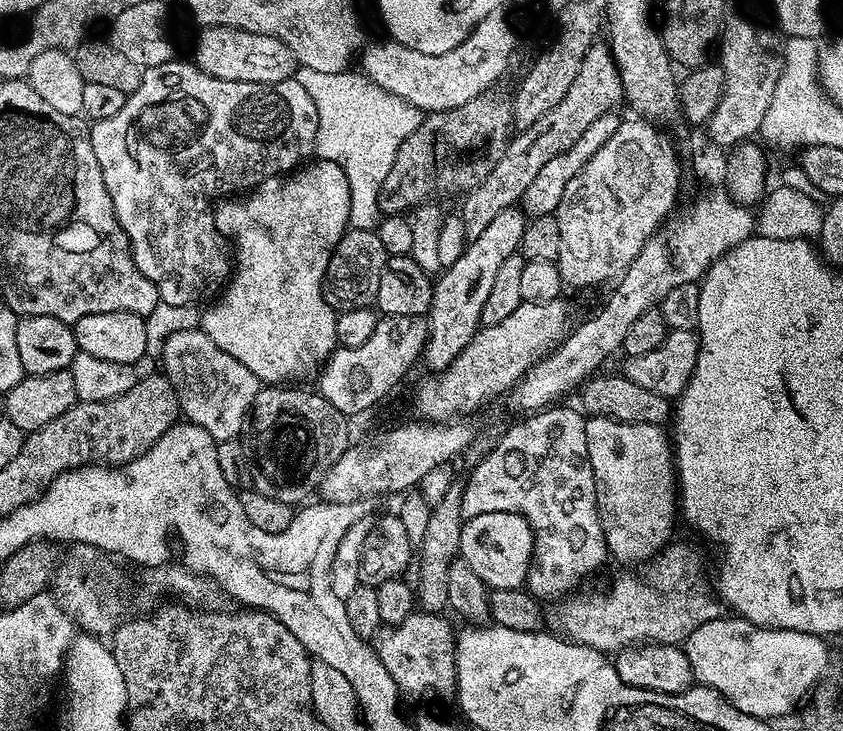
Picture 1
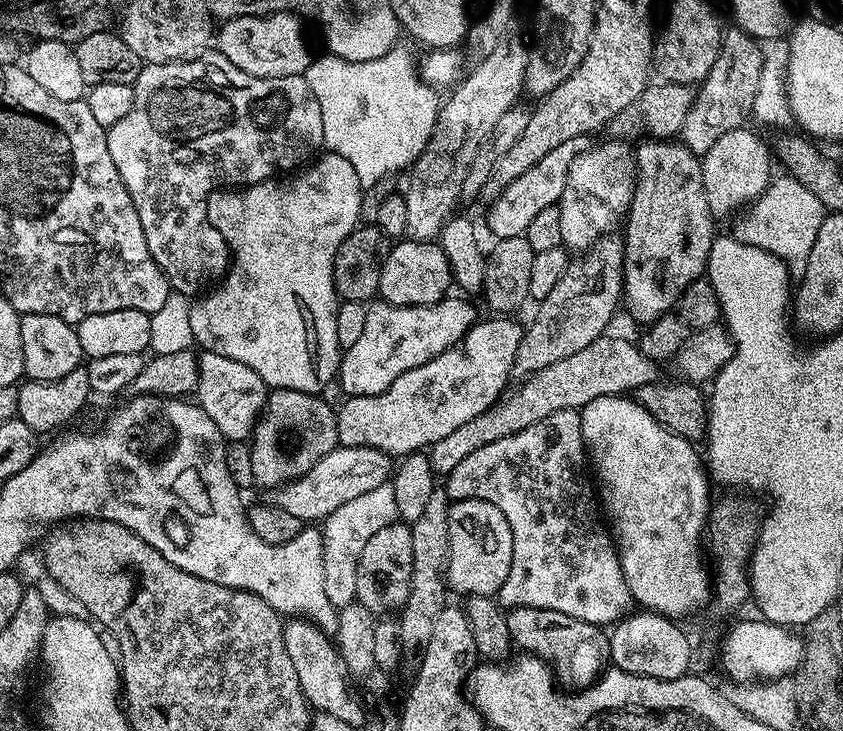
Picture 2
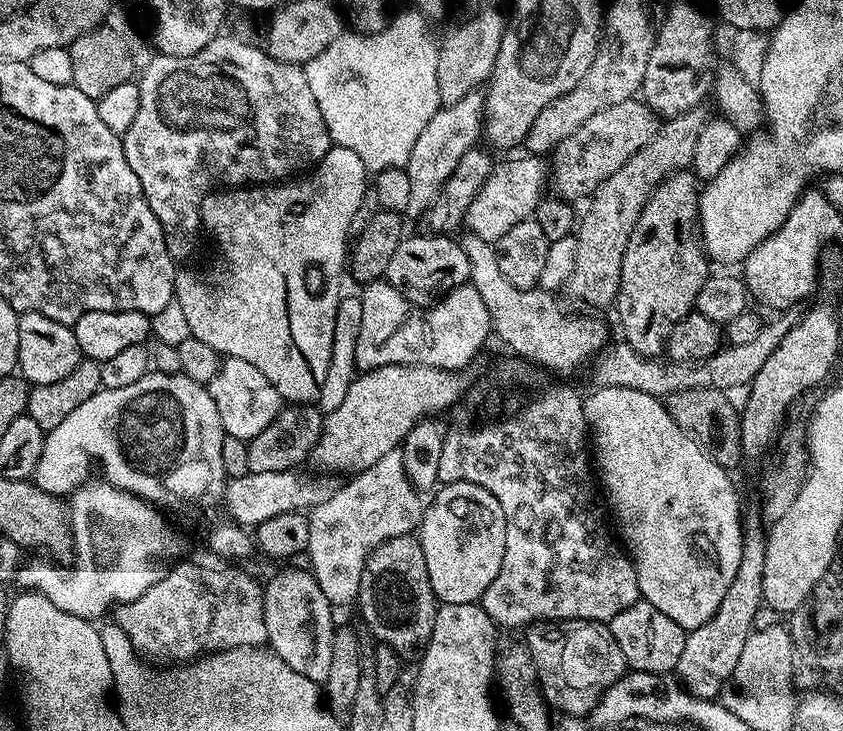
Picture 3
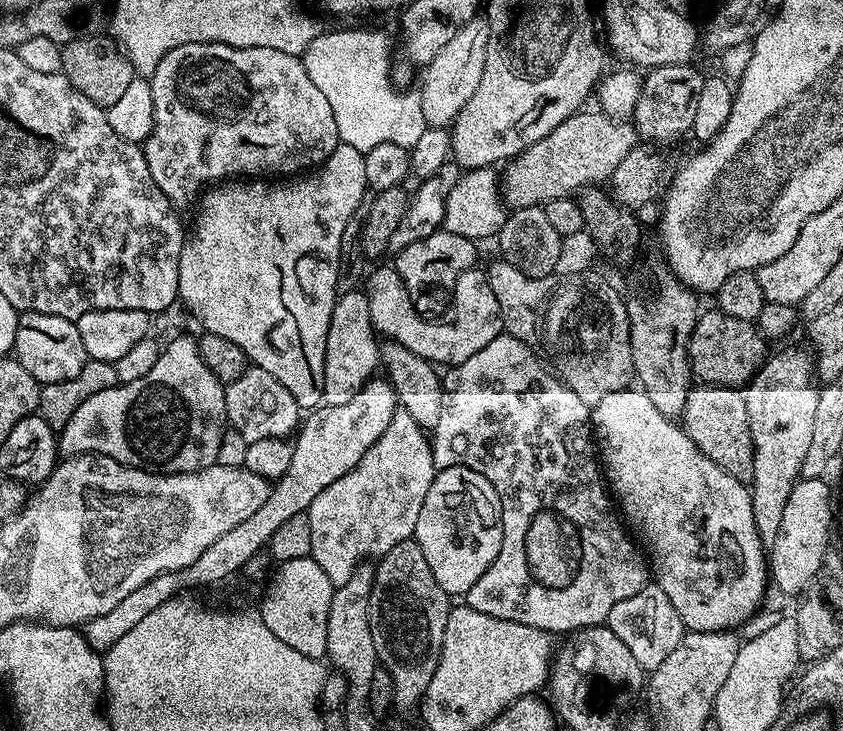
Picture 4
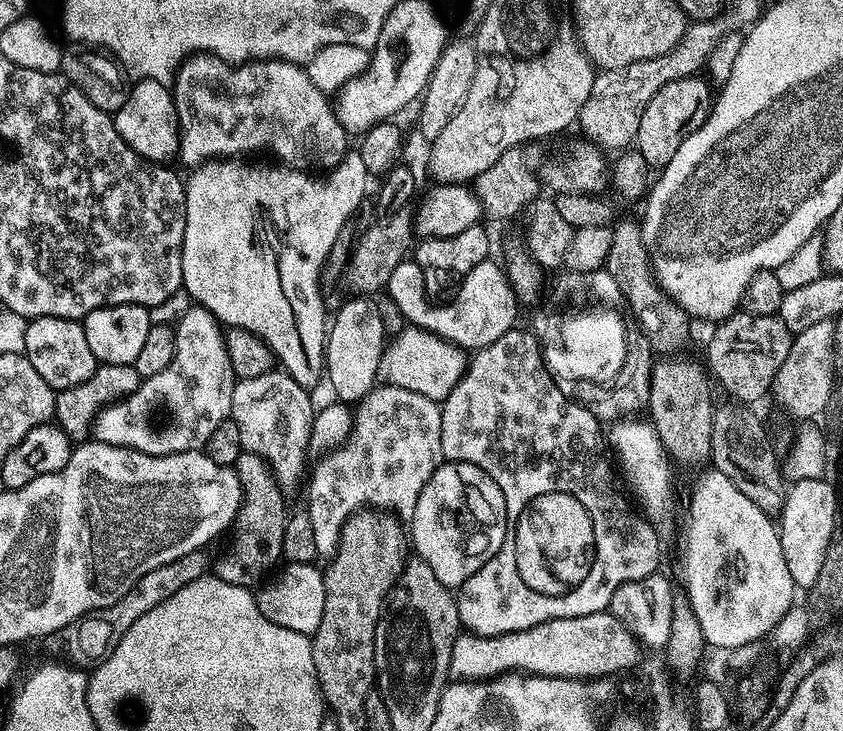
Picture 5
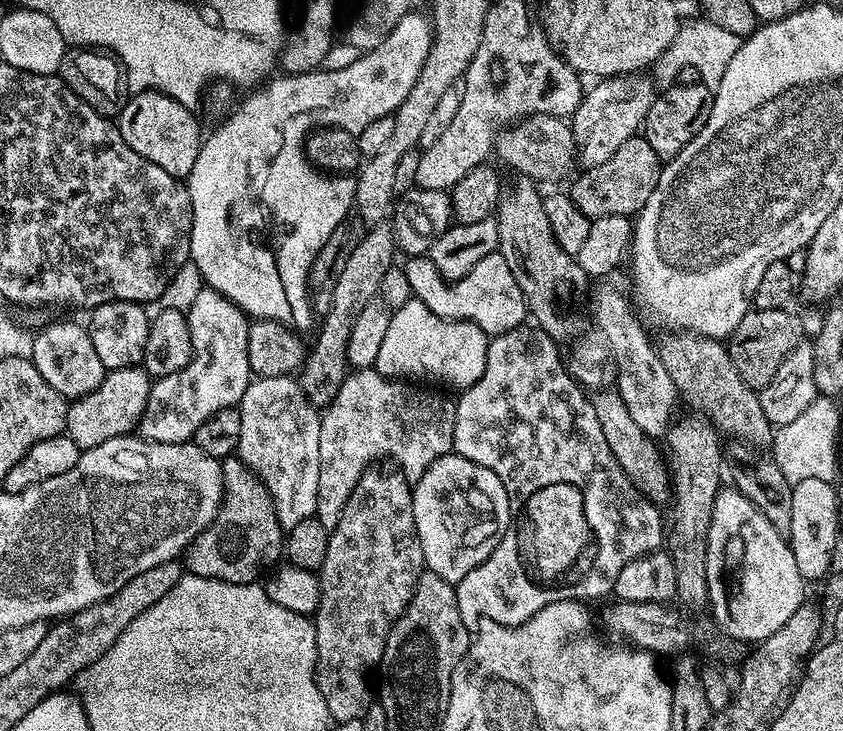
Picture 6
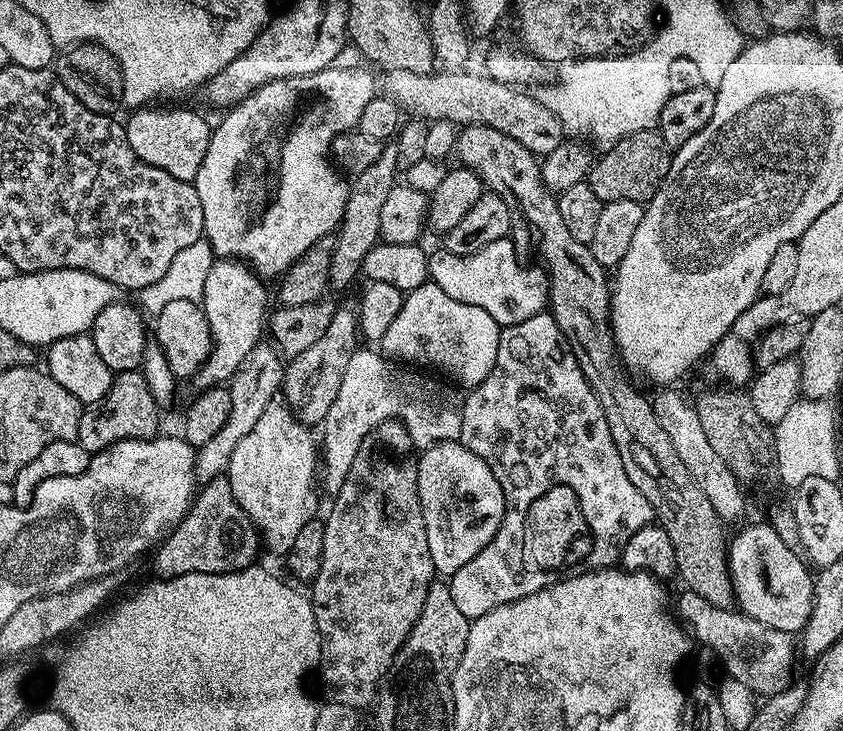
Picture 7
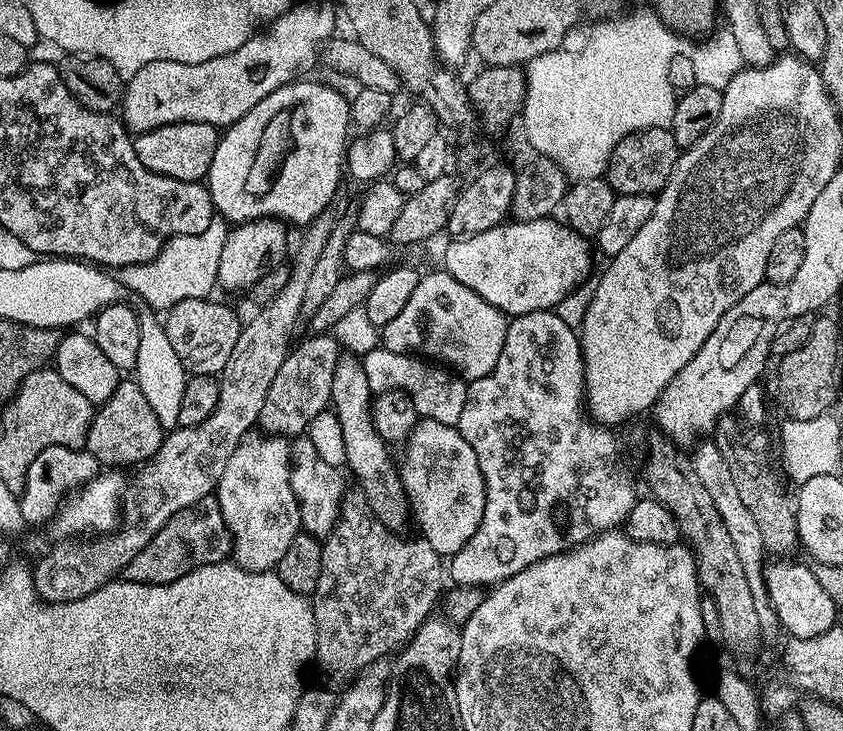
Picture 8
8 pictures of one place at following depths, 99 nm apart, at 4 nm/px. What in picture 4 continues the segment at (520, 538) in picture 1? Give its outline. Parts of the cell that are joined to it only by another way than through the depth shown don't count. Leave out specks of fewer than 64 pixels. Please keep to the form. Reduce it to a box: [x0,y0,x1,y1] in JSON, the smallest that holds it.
[414,464,503,597]

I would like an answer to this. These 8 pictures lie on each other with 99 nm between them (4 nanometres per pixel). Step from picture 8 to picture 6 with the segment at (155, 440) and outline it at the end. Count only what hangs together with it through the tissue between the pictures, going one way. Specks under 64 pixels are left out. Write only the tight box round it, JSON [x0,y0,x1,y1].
[66,366,153,449]

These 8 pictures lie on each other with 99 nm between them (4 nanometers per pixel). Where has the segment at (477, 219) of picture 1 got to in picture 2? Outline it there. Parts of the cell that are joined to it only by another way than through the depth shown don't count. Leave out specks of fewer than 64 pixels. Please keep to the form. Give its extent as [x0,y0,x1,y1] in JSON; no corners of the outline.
[483,4,654,198]

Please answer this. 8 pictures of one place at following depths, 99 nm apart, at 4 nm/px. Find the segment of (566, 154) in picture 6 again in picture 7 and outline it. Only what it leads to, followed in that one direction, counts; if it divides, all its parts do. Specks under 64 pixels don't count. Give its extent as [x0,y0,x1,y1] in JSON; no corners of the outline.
[382,69,566,158]

